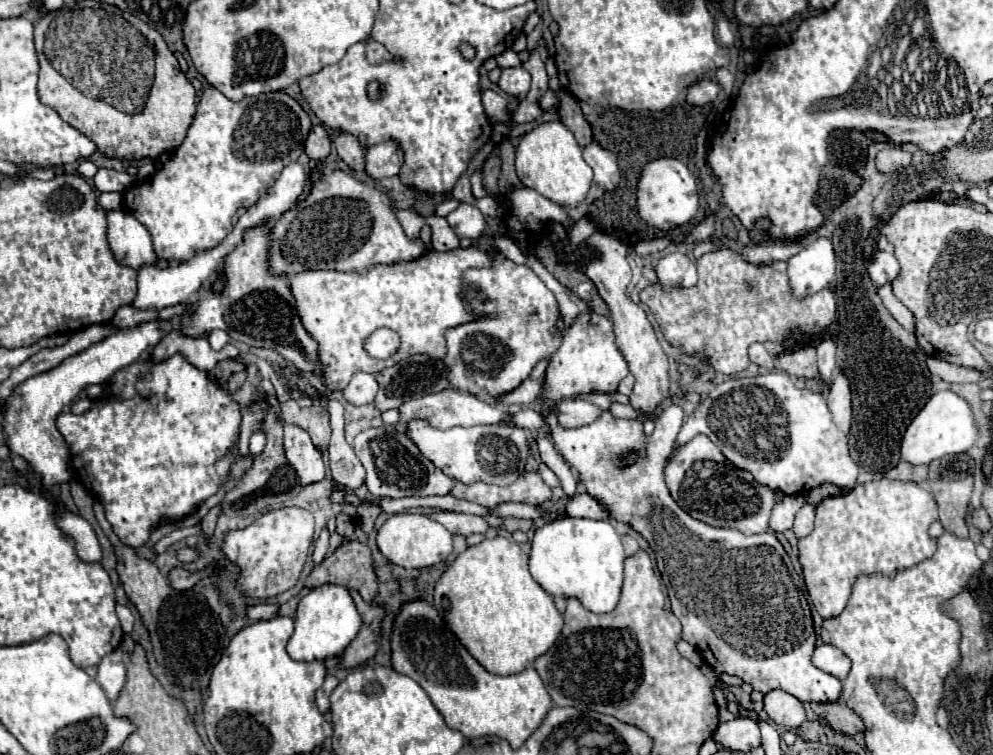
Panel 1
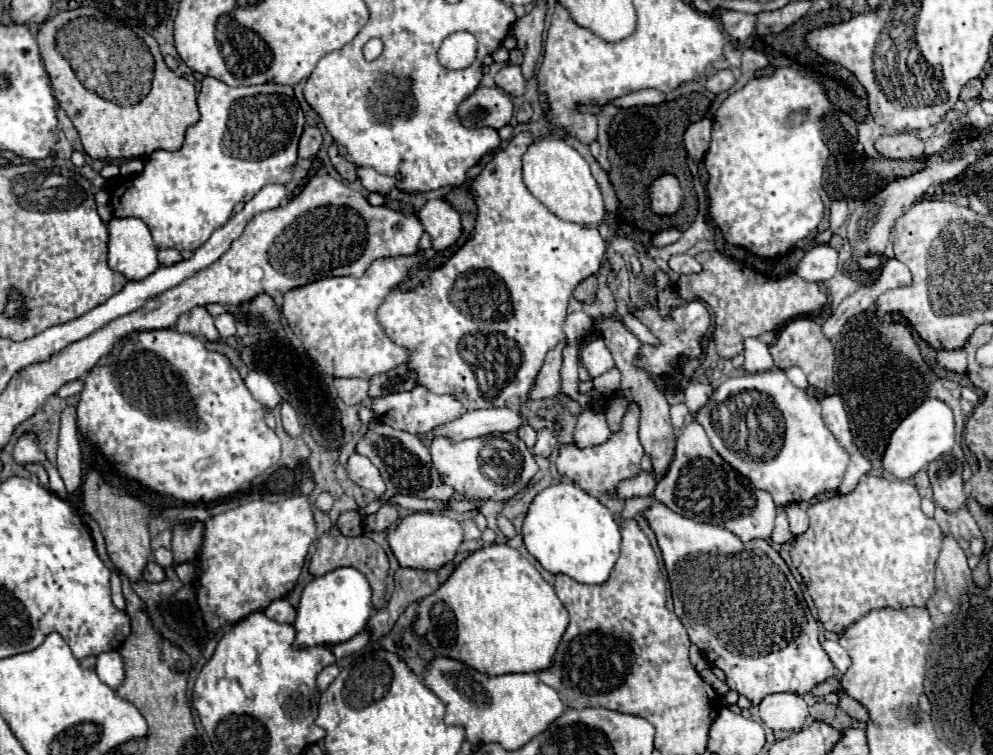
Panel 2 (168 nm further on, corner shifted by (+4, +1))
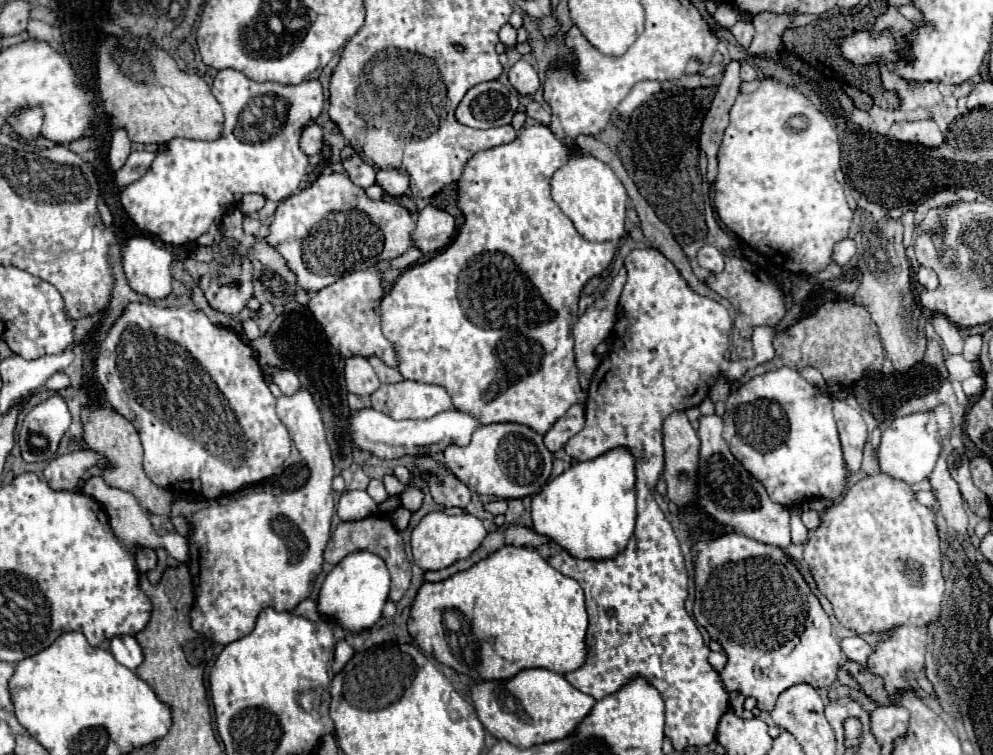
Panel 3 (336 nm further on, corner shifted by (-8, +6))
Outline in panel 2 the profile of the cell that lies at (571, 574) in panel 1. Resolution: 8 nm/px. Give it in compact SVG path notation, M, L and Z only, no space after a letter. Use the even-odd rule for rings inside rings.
M558 483L534 497L522 525L528 553L552 575L568 575L578 583L602 585L620 557L620 531L612 511L574 483Z

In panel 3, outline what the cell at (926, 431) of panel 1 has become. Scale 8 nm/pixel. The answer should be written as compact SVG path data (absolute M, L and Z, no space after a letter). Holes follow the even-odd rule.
M944 404L932 412L920 412L920 414L894 418L884 428L880 444L876 448L880 472L888 474L894 480L902 480L906 484L916 484L926 480L930 472L934 470L942 444L950 436L950 432L952 432L952 414L950 414L950 408Z

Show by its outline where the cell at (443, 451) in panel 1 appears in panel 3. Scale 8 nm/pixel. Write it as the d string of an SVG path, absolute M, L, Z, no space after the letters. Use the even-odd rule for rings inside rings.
M488 424L478 426L472 442L464 448L448 446L444 452L446 466L472 492L500 500L524 498L538 494L552 474L552 452L544 446L542 436L522 424Z

